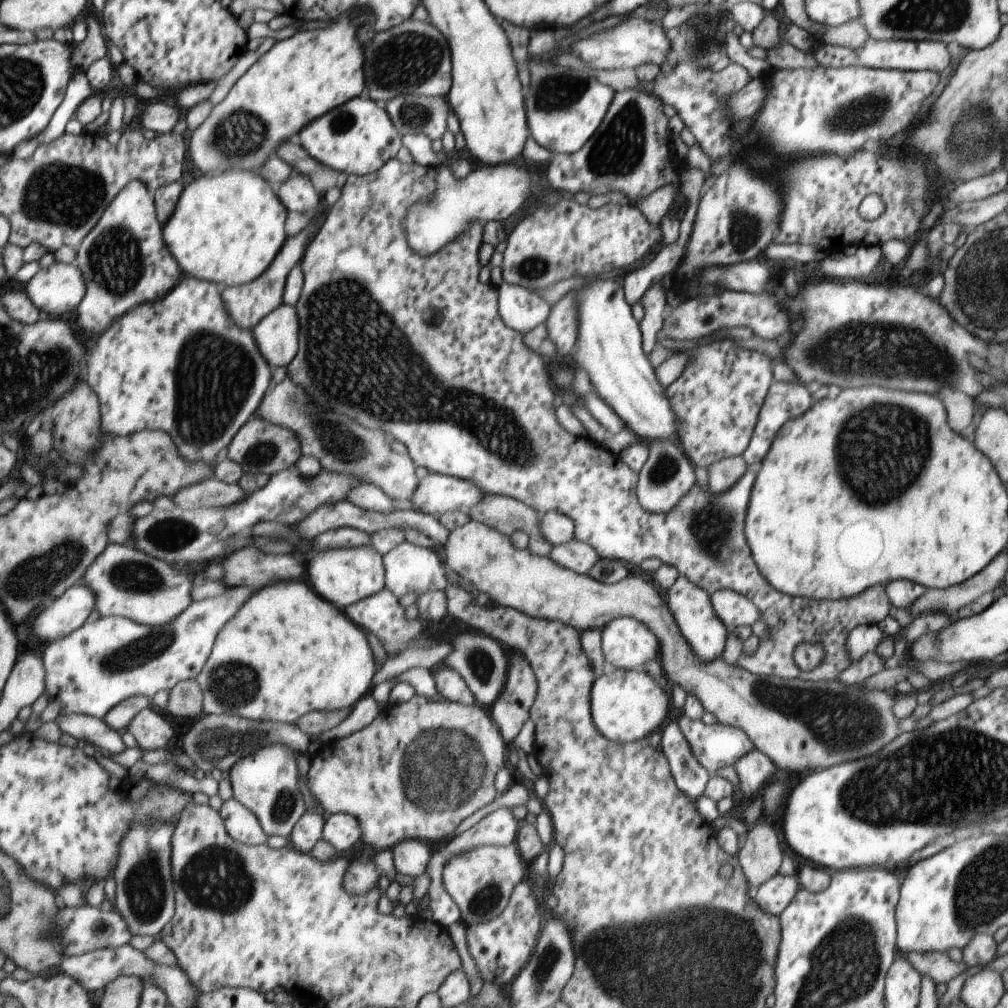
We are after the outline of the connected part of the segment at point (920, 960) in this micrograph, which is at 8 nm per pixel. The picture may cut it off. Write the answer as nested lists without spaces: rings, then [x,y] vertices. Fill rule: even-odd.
[[[939,951],[923,954],[907,952],[904,956],[921,976],[929,976],[935,983],[948,982],[965,969],[962,962],[955,962],[947,956],[947,953]]]

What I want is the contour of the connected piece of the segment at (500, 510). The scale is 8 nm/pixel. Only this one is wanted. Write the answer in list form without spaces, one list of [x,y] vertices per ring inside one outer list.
[[[485,493],[478,504],[469,508],[466,515],[469,521],[494,527],[495,530],[507,536],[515,530],[529,534],[527,549],[535,556],[547,557],[552,548],[543,540],[537,528],[539,514],[511,497]]]

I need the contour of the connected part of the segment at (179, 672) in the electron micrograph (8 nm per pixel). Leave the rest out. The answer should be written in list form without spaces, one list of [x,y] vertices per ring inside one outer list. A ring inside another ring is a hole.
[[[247,586],[228,589],[220,596],[189,604],[179,618],[164,626],[147,626],[123,616],[101,617],[95,622],[86,622],[69,636],[50,642],[45,646],[42,656],[47,670],[46,693],[49,700],[61,702],[60,714],[85,714],[103,719],[119,702],[131,696],[153,698],[160,690],[170,691],[184,680],[196,679],[210,660],[219,634],[251,596],[251,590]]]

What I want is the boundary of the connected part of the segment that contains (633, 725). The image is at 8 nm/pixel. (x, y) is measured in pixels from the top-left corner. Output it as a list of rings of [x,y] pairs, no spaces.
[[[615,669],[599,675],[591,685],[589,702],[594,726],[606,739],[621,744],[637,742],[645,734],[649,736],[665,720],[667,712],[665,692],[655,686],[645,670]]]

